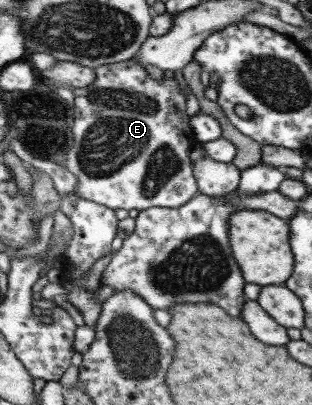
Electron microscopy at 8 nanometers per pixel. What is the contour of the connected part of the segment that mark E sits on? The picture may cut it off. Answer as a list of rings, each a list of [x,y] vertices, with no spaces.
[[[131,59],[95,67],[93,72],[94,81],[91,84],[81,88],[70,89],[74,94],[71,125],[72,145],[66,152],[66,160],[63,162],[63,165],[77,179],[73,194],[79,198],[110,208],[112,211],[115,209],[131,210],[131,208],[140,211],[151,207],[177,208],[185,204],[195,194],[197,186],[193,177],[192,162],[189,160],[190,148],[194,143],[194,138],[189,127],[189,118],[185,113],[186,98],[184,97],[180,83],[174,77],[163,77],[161,80],[153,80],[147,75],[142,66],[139,66]]]

